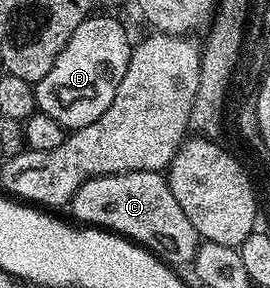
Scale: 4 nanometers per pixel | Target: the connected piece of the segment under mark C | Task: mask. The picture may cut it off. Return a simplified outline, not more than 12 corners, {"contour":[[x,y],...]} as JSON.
{"contour":[[162,172],[90,177],[76,222],[118,233],[172,267],[199,232]]}

